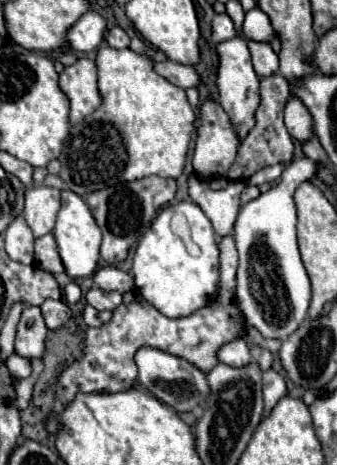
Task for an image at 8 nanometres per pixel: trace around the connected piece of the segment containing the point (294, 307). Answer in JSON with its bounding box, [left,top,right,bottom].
[233,157,321,341]

